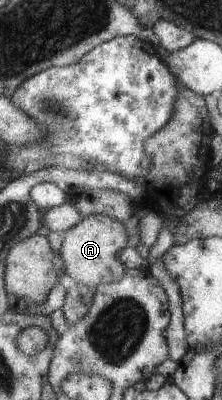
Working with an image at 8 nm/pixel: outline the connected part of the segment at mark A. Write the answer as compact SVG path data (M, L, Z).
M100 213L87 214L70 229L63 232L60 255L67 265L68 282L76 282L92 288L119 280L124 265L118 261L118 251L126 247L126 233L122 222Z

